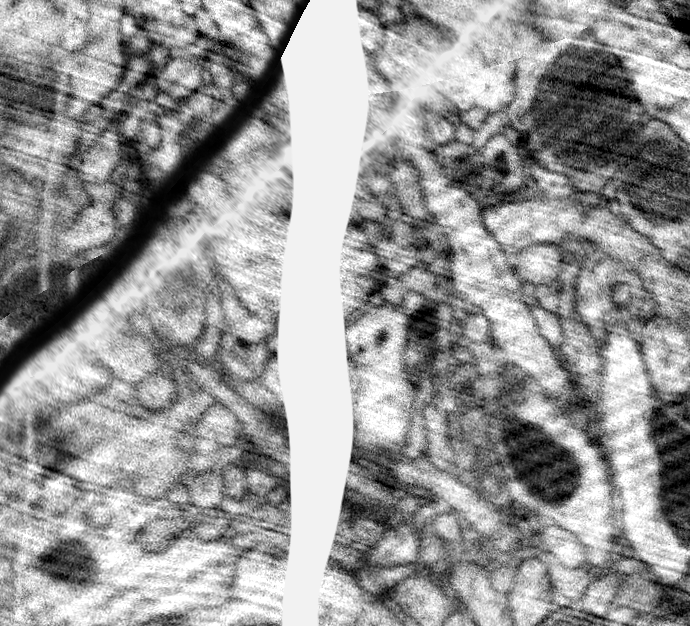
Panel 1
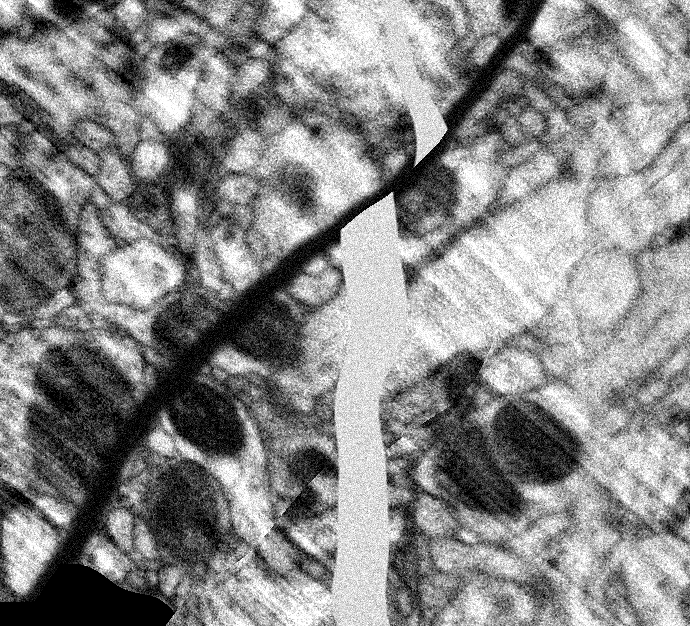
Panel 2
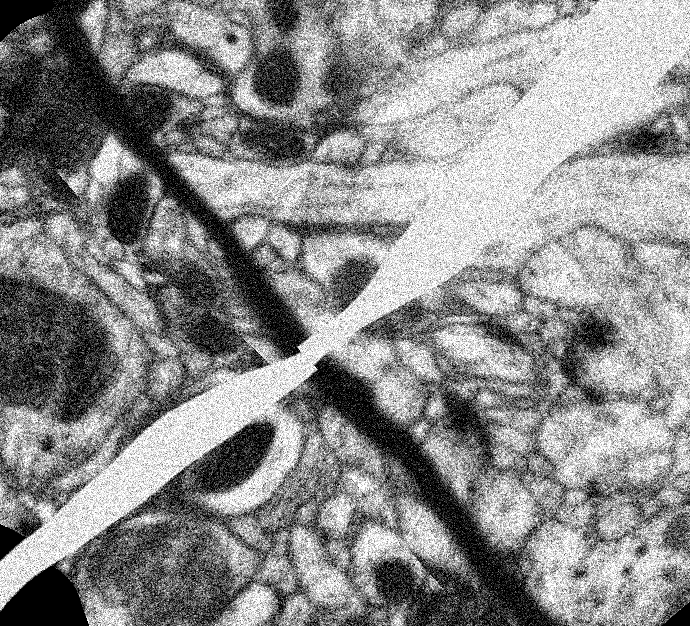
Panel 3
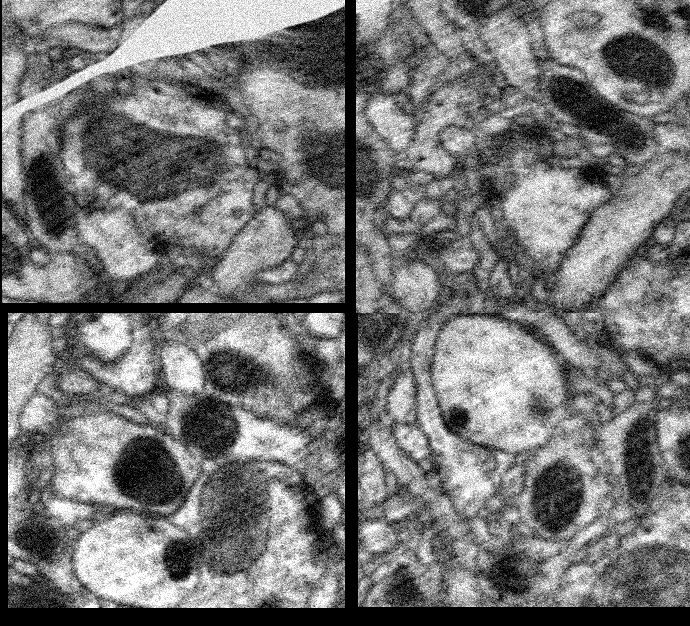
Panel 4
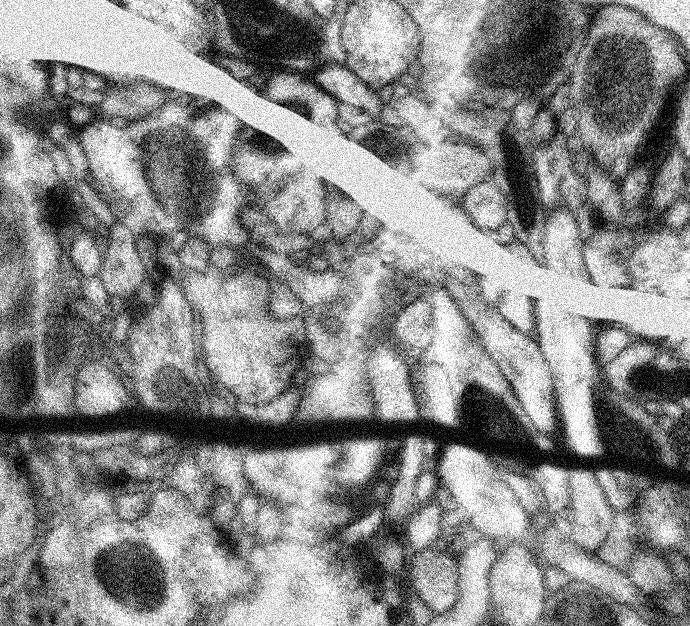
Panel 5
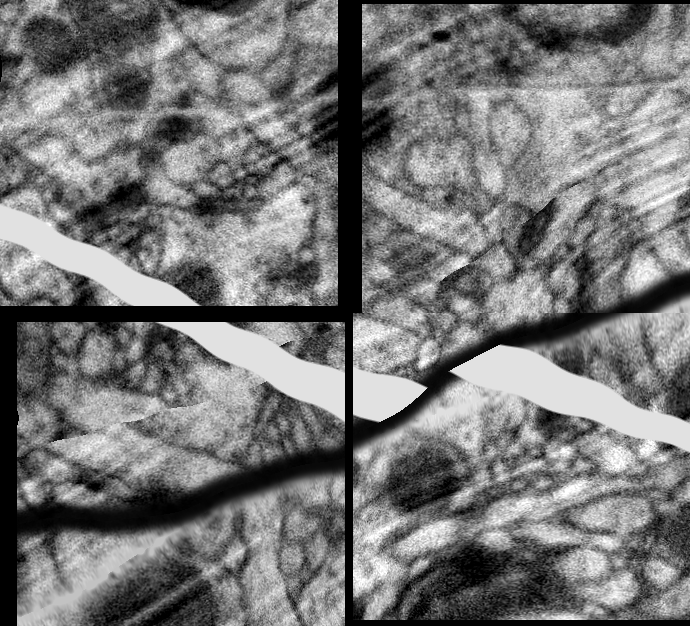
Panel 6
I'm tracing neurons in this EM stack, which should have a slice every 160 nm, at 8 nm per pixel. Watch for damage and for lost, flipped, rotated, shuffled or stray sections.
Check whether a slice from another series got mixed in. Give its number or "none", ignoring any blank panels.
4

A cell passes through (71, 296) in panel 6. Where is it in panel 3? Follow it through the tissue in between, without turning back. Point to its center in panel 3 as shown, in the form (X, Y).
(619, 520)

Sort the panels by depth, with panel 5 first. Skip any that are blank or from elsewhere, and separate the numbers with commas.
5, 1, 6, 2, 3

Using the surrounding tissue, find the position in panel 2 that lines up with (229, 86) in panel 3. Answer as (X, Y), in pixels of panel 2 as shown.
(432, 488)

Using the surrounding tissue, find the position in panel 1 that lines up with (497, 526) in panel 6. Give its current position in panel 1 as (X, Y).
(541, 492)

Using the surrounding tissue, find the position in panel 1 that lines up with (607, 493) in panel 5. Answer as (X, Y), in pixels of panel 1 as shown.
(635, 539)

